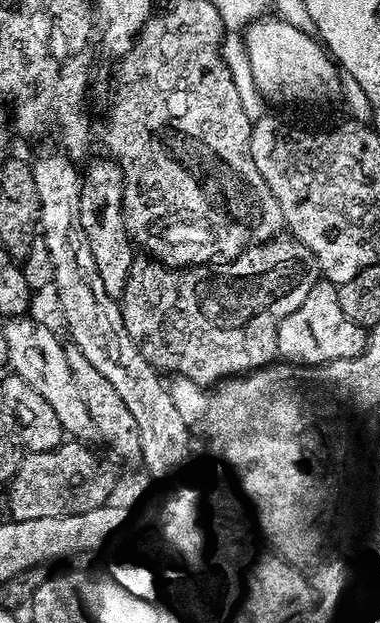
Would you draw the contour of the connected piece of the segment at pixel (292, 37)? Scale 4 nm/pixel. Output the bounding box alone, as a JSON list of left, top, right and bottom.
[243,16,343,106]

